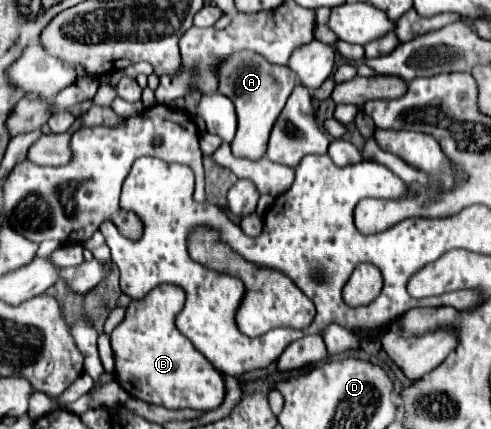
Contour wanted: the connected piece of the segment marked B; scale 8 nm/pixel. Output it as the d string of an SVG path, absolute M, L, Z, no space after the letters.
M156 286L142 300L132 300L126 308L124 320L114 328L110 342L114 350L116 382L138 400L158 404L170 410L194 408L212 410L224 402L226 386L222 374L206 364L204 356L196 352L176 328L174 320L184 306L184 292L178 286Z

